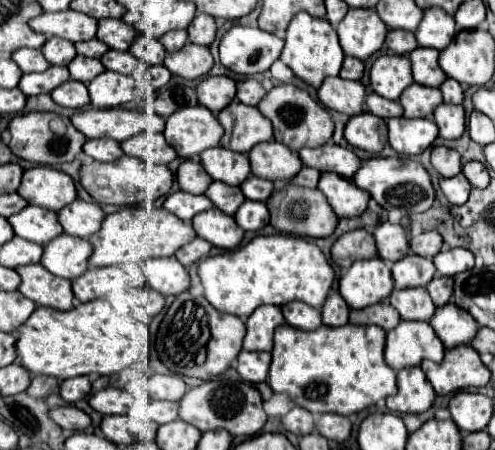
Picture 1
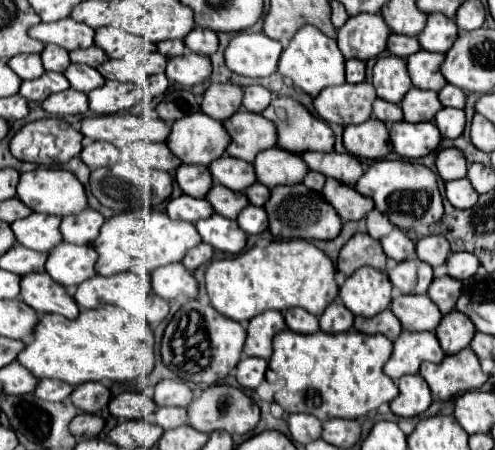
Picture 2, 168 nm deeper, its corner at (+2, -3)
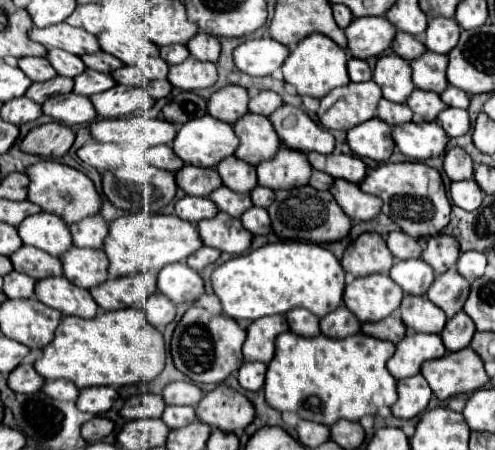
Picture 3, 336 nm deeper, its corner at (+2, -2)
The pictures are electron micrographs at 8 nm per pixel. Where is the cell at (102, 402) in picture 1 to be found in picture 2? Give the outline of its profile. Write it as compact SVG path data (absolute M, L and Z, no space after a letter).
M120 393L112 397L112 401L108 403L108 411L118 421L150 417L154 413L154 401L142 393Z

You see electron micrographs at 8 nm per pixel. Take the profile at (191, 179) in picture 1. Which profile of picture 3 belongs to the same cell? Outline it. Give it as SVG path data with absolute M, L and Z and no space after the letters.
M184 166L176 172L176 184L192 196L208 196L218 186L222 186L222 180L214 168L196 168L196 166Z

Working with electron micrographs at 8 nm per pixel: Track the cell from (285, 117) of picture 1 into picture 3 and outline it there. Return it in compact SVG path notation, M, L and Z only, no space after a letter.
M284 104L270 116L270 122L286 148L318 154L330 154L334 150L334 136L300 108Z

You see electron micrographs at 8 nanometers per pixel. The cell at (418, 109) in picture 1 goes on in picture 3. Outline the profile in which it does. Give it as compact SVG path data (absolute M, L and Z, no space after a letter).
M418 88L410 94L410 98L408 98L406 104L412 108L412 112L414 112L414 122L416 122L416 124L436 120L436 116L438 116L444 108L448 108L448 106L440 100L440 96L438 96L436 92L424 92L424 90L418 90Z

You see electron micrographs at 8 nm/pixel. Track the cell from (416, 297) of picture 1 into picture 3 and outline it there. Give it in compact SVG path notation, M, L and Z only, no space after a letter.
M404 296L400 304L400 318L414 332L428 334L440 334L446 324L444 312L440 312L440 308L436 308L430 300L424 300L420 296Z

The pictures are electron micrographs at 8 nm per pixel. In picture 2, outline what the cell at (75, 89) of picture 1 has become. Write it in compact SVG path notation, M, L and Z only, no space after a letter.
M66 89L50 95L42 107L52 115L82 115L88 111L88 97L80 91Z

